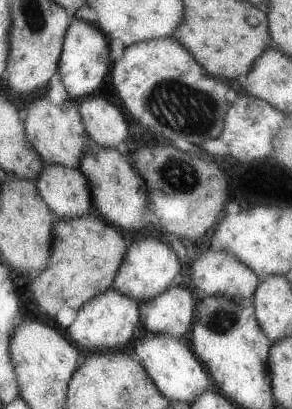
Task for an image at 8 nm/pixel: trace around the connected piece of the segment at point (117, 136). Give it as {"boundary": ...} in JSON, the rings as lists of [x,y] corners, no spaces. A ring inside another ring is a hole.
{"boundary":[[[99,93],[81,98],[75,103],[85,130],[94,144],[125,148],[125,142],[129,140],[129,130],[117,106],[99,96]]]}

